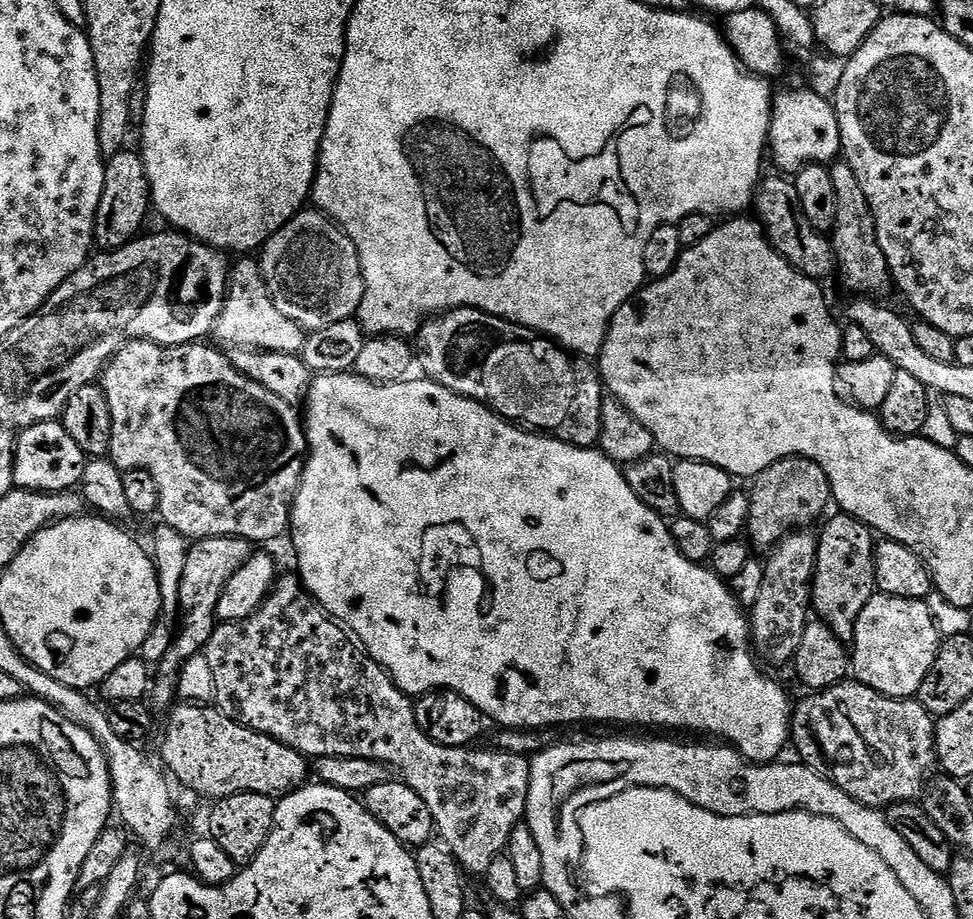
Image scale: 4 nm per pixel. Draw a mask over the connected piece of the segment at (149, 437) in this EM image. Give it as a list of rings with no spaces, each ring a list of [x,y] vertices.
[[[132,340],[118,350],[118,354],[108,363],[102,377],[102,387],[106,394],[106,402],[110,402],[110,418],[112,419],[112,447],[110,458],[118,465],[120,471],[146,470],[158,482],[160,507],[158,516],[163,523],[173,528],[178,534],[195,542],[214,538],[215,536],[241,536],[251,540],[253,545],[264,546],[267,540],[276,540],[289,531],[292,523],[292,504],[302,482],[304,466],[308,459],[308,435],[304,433],[302,416],[293,405],[282,402],[278,394],[270,394],[266,386],[246,378],[232,364],[231,359],[219,347],[207,348],[207,343],[179,344],[166,346],[155,344],[153,340]]]

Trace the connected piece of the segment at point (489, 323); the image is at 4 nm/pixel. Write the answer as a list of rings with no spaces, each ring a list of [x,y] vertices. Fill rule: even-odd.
[[[452,308],[425,319],[418,333],[418,364],[424,367],[423,375],[454,390],[459,396],[472,396],[472,379],[477,379],[494,347],[492,332],[506,328],[505,321],[477,308]]]

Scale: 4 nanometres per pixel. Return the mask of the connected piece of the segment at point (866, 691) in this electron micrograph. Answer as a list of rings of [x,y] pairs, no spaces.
[[[855,682],[835,684],[832,688],[813,691],[805,700],[797,699],[792,714],[791,747],[801,761],[826,777],[834,786],[846,790],[850,798],[868,808],[886,810],[902,800],[915,801],[924,791],[937,767],[936,725],[934,718],[914,698],[899,700],[884,696],[870,686]]]

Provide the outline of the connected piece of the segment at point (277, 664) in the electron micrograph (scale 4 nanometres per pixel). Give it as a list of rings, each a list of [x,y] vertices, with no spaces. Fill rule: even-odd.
[[[292,574],[292,576],[281,575],[275,586],[272,587],[272,592],[265,598],[262,606],[254,615],[248,620],[229,620],[227,622],[221,623],[215,634],[212,636],[212,641],[208,643],[206,649],[206,655],[210,662],[210,666],[213,668],[214,682],[216,683],[215,692],[215,703],[219,705],[223,711],[239,718],[243,723],[247,724],[249,728],[253,728],[255,732],[261,732],[267,736],[274,737],[278,742],[282,742],[286,746],[290,746],[294,750],[298,750],[303,756],[309,758],[323,758],[325,756],[349,756],[350,758],[370,758],[371,760],[377,760],[383,764],[387,764],[390,768],[394,769],[402,777],[403,783],[408,784],[414,789],[418,794],[418,798],[422,798],[422,802],[426,802],[426,806],[430,810],[432,815],[432,820],[436,824],[436,832],[438,833],[439,839],[445,844],[449,844],[452,848],[452,853],[458,858],[461,868],[464,869],[465,873],[471,874],[472,872],[476,875],[476,878],[483,877],[486,870],[490,870],[490,862],[494,862],[494,858],[505,855],[508,843],[510,842],[510,834],[514,830],[514,826],[518,826],[525,819],[526,813],[528,811],[528,791],[530,790],[530,774],[532,773],[532,766],[527,756],[519,756],[513,752],[501,752],[499,750],[493,750],[493,752],[472,752],[476,750],[469,750],[468,748],[447,748],[442,746],[438,742],[434,742],[428,737],[426,733],[421,730],[416,721],[416,705],[414,703],[413,697],[406,695],[406,693],[397,686],[395,682],[392,681],[392,677],[389,676],[388,671],[383,668],[377,660],[369,654],[369,652],[364,648],[364,643],[358,638],[358,634],[349,632],[347,628],[338,620],[333,620],[331,616],[328,615],[327,610],[324,609],[321,604],[315,598],[306,591],[299,575]]]

